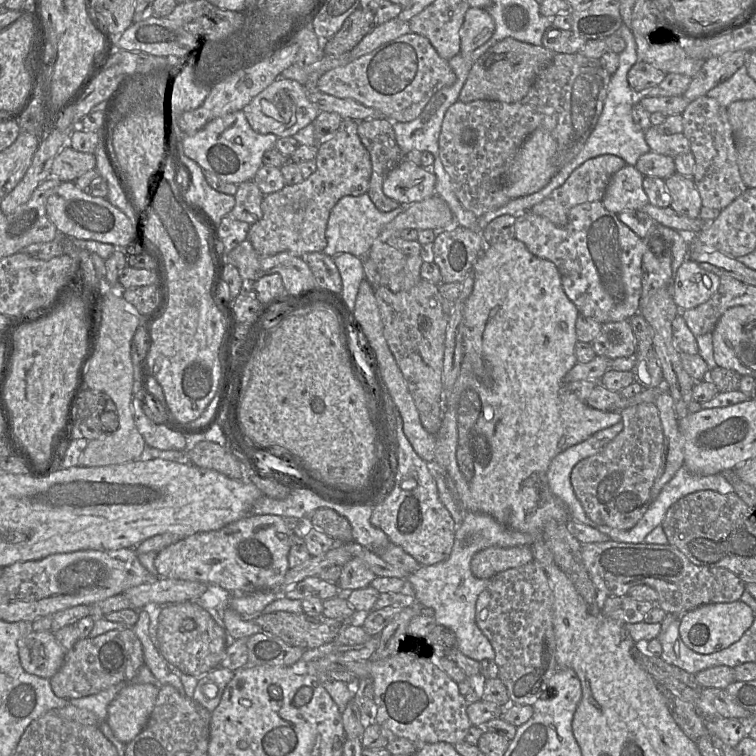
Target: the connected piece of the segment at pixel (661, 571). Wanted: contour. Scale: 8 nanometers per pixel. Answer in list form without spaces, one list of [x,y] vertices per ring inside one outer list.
[[[609,540],[583,544],[582,558],[600,597],[625,596],[632,587],[645,584],[658,593],[656,606],[666,613],[684,615],[703,605],[734,602],[745,591],[745,583],[730,570],[696,565],[668,543],[633,544]]]

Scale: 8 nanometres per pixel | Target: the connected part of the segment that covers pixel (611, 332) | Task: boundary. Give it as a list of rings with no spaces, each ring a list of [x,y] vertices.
[[[628,320],[602,324],[600,334],[591,345],[596,356],[604,356],[612,360],[636,355],[636,339]]]

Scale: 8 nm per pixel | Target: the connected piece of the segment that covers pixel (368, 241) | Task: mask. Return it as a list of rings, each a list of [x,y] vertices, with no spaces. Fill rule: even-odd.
[[[368,193],[342,197],[330,212],[326,228],[327,245],[323,252],[330,257],[339,253],[350,253],[358,258],[367,258],[372,244],[383,228],[402,213],[406,206],[408,205],[400,204],[390,212],[382,212],[376,208]]]

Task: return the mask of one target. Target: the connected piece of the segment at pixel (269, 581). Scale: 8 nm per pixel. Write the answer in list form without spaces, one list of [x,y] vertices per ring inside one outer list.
[[[250,514],[219,530],[198,532],[179,539],[156,553],[154,565],[162,578],[199,581],[208,585],[218,585],[229,591],[232,597],[243,597],[259,591],[281,591],[280,585],[289,570],[288,554],[292,533],[293,526],[283,517],[269,514]]]

